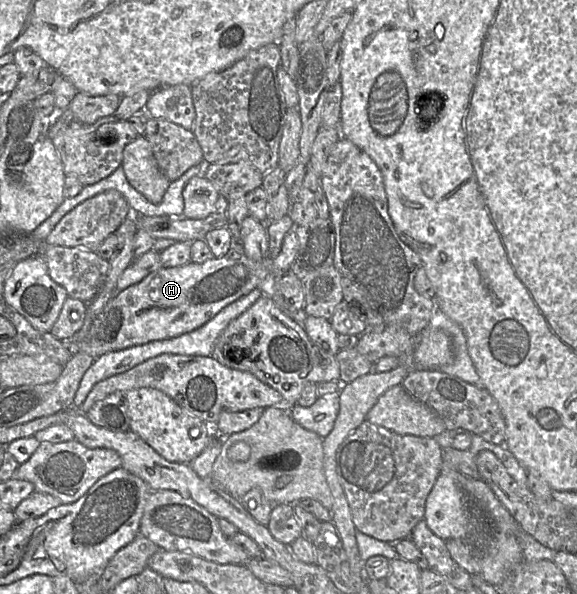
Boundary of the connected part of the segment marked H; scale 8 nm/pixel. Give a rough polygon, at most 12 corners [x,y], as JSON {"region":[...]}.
{"region":[[290,230],[263,261],[223,257],[150,272],[65,342],[96,359],[206,324],[289,272]]}

